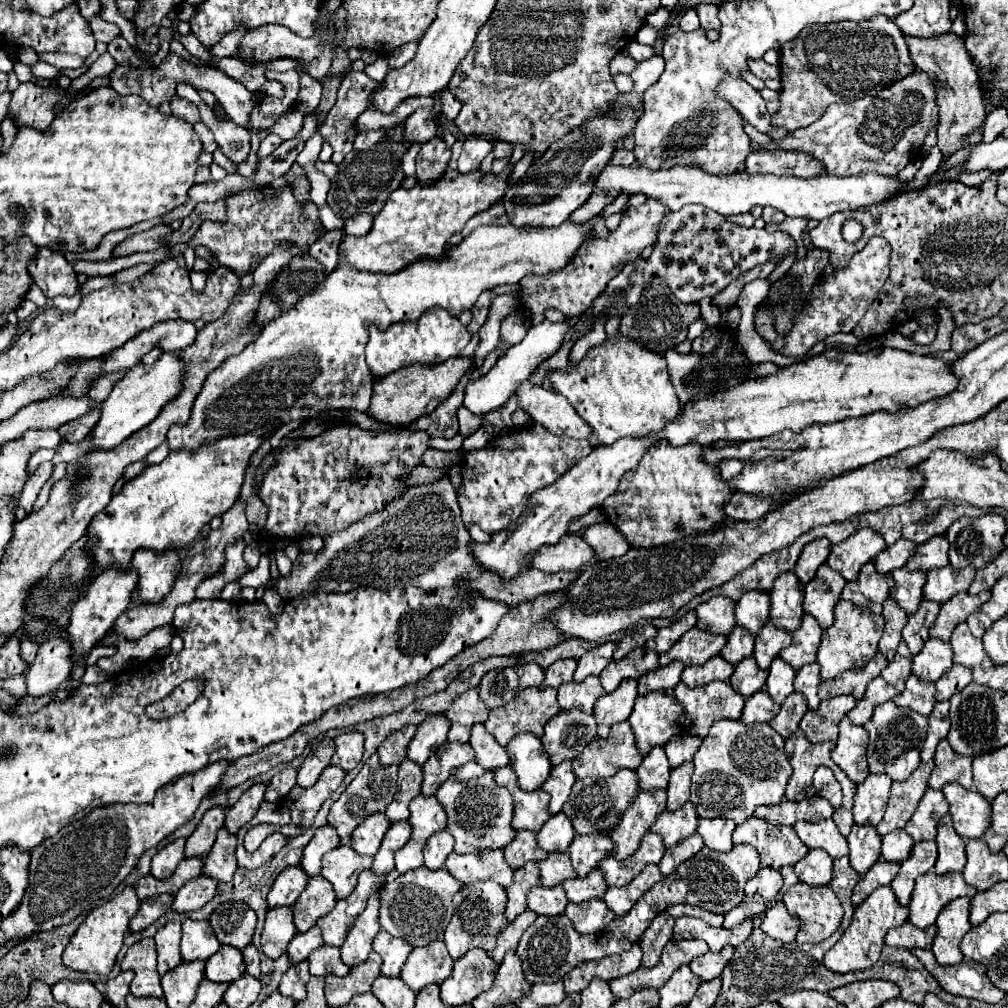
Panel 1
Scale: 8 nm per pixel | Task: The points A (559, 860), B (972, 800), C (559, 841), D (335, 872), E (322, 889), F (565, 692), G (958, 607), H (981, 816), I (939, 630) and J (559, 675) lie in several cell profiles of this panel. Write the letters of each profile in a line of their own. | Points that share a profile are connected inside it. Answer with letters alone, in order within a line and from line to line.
A
B H
C
D
E
F
G I
J

